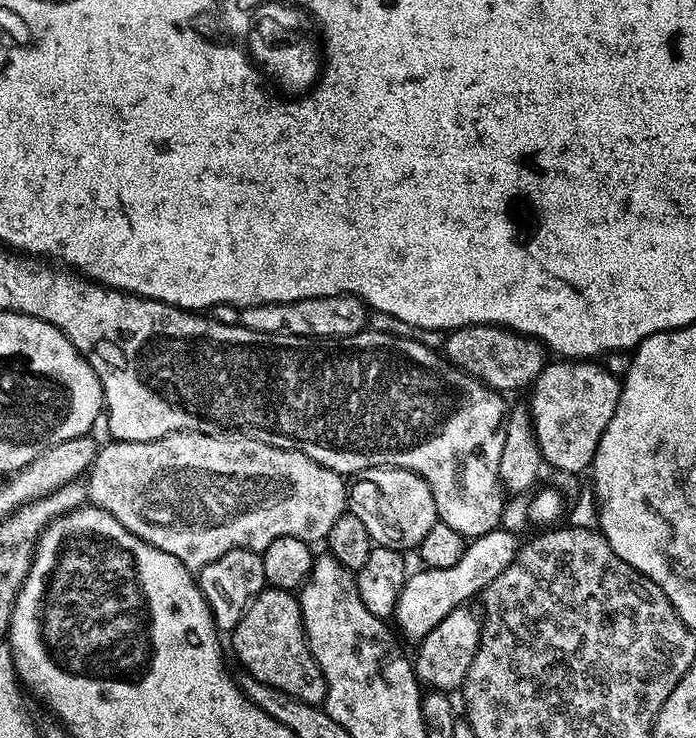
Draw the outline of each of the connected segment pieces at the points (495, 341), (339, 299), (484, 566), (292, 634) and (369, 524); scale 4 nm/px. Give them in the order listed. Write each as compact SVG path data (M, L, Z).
M471 324L465 328L454 328L445 336L448 337L442 347L444 359L465 375L480 380L487 388L493 388L501 394L516 392L519 388L527 389L536 381L546 363L546 349L541 341L495 324Z
M323 296L306 298L285 304L254 304L239 309L239 323L243 328L258 334L275 336L307 336L317 340L329 341L341 336L357 336L365 331L364 324L370 317L369 309L358 296Z
M497 530L488 532L484 536L477 536L465 547L462 559L455 566L446 566L445 568L426 568L421 567L420 572L416 572L405 579L402 586L402 594L396 603L394 613L395 627L408 640L419 642L450 614L458 606L469 603L473 598L479 597L484 588L506 570L516 560L518 543L516 536L512 532Z
M265 587L246 610L242 622L238 622L238 626L230 633L230 640L247 675L307 704L323 705L328 693L328 683L308 649L300 601L289 589Z
M367 468L353 480L356 481L351 481L348 489L347 511L353 512L365 524L366 530L370 530L373 545L397 550L415 549L422 542L422 538L426 538L430 526L437 524L434 494L427 481L419 473L405 468Z

